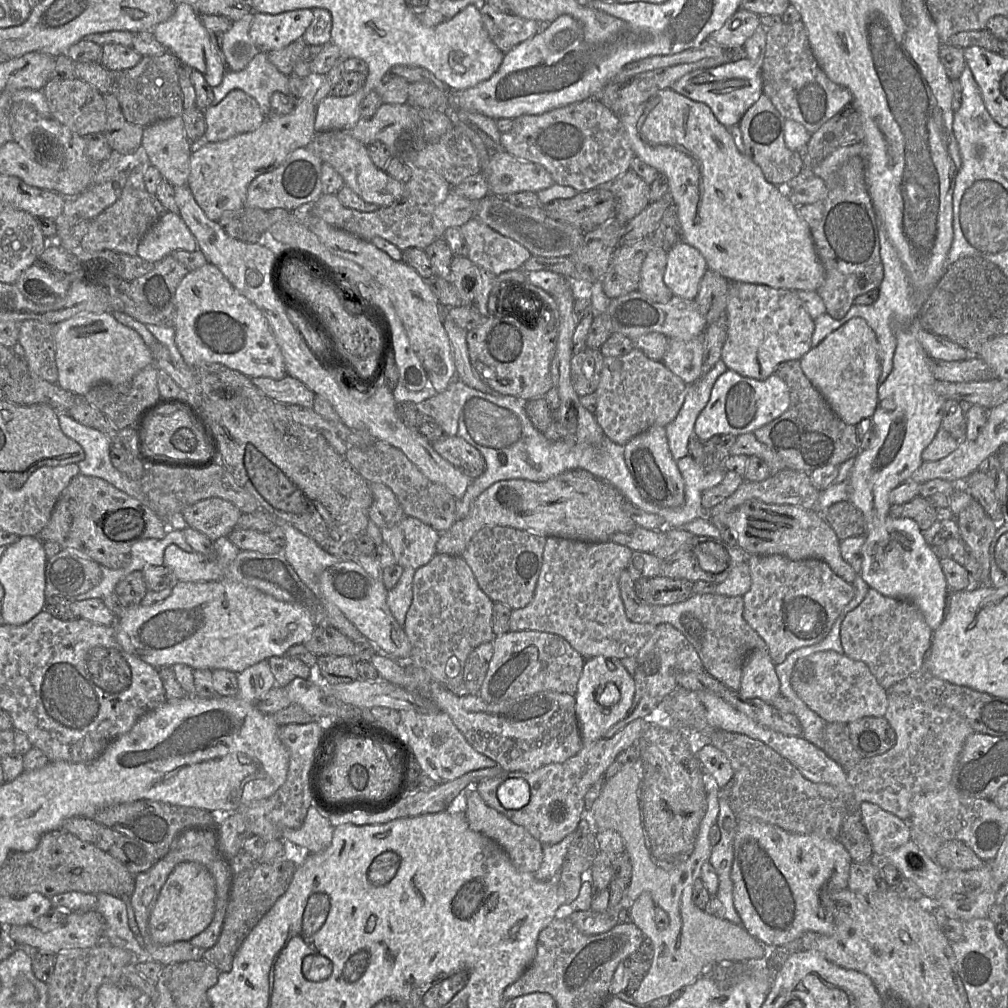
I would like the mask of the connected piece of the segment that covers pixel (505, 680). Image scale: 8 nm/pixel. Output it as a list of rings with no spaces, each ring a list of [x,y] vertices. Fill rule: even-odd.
[[[533,630],[495,635],[493,655],[478,695],[486,703],[499,703],[544,690],[575,697],[584,658],[563,637]]]

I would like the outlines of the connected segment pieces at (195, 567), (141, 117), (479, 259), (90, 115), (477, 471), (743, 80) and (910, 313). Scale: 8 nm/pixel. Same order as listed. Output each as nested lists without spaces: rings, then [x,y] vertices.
[[[227,536],[213,542],[216,551],[214,559],[193,552],[185,552],[176,545],[169,545],[164,553],[163,565],[182,582],[208,582],[224,579],[229,565],[240,550]]]
[[[166,51],[159,56],[143,56],[136,66],[113,72],[112,93],[118,99],[128,122],[146,127],[182,115],[183,93],[177,67],[178,59]]]
[[[477,218],[459,227],[468,244],[468,258],[493,276],[521,269],[532,256],[528,249]]]
[[[49,79],[43,88],[51,116],[80,136],[104,131],[107,116],[104,95],[89,83],[74,79]]]
[[[443,434],[431,442],[434,450],[470,479],[478,478],[486,468],[486,462],[480,451],[458,435]]]
[[[744,57],[713,68],[702,68],[685,74],[671,88],[683,96],[705,103],[725,127],[738,125],[745,112],[762,95],[761,67]]]
[[[878,220],[878,231],[880,239],[880,256],[884,268],[884,276],[879,286],[879,295],[877,300],[870,305],[853,304],[844,317],[834,319],[827,312],[818,316],[815,322],[815,329],[812,335],[811,346],[817,346],[828,334],[845,324],[853,317],[865,319],[871,328],[875,331],[878,341],[878,354],[881,364],[881,373],[878,380],[878,386],[888,377],[893,367],[893,357],[897,345],[895,336],[896,326],[910,326],[921,313],[922,307],[927,300],[927,294],[921,294],[911,285],[908,275],[902,265],[902,262],[892,245],[887,231]]]

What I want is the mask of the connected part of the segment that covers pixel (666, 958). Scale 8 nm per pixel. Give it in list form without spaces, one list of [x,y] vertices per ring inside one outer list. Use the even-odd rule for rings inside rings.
[[[640,761],[622,765],[619,771],[605,783],[598,798],[592,805],[590,814],[594,819],[594,827],[596,830],[610,829],[620,834],[624,841],[624,851],[630,858],[632,873],[630,882],[626,888],[626,893],[628,899],[633,901],[630,909],[632,923],[640,929],[644,937],[652,941],[654,950],[651,967],[632,998],[638,1006],[647,1006],[657,998],[669,996],[677,991],[683,991],[685,987],[696,981],[700,976],[705,975],[706,970],[713,965],[736,961],[764,960],[767,957],[769,949],[751,936],[742,926],[742,923],[734,924],[707,910],[700,909],[692,899],[694,883],[700,878],[702,866],[705,862],[709,862],[712,851],[709,832],[711,827],[716,824],[719,815],[719,789],[709,779],[707,810],[700,824],[700,831],[694,850],[686,861],[675,865],[671,869],[665,869],[652,857],[649,848],[649,838],[642,822],[639,807],[640,782]],[[656,906],[663,908],[669,915],[670,922],[665,929],[659,929],[654,921],[654,910]]]

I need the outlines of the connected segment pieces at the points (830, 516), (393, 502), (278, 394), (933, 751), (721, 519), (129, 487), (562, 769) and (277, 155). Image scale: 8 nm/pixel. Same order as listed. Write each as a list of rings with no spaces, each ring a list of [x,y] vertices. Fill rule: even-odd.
[[[850,500],[832,504],[823,512],[823,517],[840,541],[852,536],[865,535],[865,517]]]
[[[370,482],[373,503],[369,509],[370,520],[379,528],[393,527],[405,513],[393,491],[383,483]]]
[[[288,374],[279,380],[267,377],[255,377],[251,380],[264,394],[275,401],[313,408],[315,393]]]
[[[889,693],[884,717],[896,733],[895,745],[887,752],[863,757],[847,772],[857,804],[867,801],[904,821],[910,818],[910,803],[917,794],[946,788],[952,779],[966,738],[974,731],[955,711],[929,706],[915,698]]]
[[[786,468],[763,481],[744,480],[732,495],[714,508],[707,510],[707,518],[709,518],[718,529],[719,527],[727,527],[726,517],[749,500],[760,500],[768,504],[792,504],[805,509],[816,510],[816,503],[820,492],[821,491],[812,484],[810,473]]]
[[[58,412],[61,430],[84,450],[85,457],[78,462],[79,473],[101,478],[148,506],[140,481],[134,481],[118,471],[110,460],[111,439],[101,431],[73,419],[67,412]]]
[[[638,718],[611,738],[583,744],[574,756],[564,762],[547,764],[533,772],[502,771],[493,778],[480,781],[476,789],[487,806],[524,827],[541,844],[556,844],[578,827],[588,789],[621,751],[636,744],[647,724],[648,721]]]
[[[313,80],[309,84],[309,89],[304,97],[295,104],[289,114],[278,118],[265,119],[262,125],[252,132],[242,133],[219,142],[204,141],[193,148],[190,157],[190,175],[187,185],[195,201],[210,220],[218,221],[224,212],[245,206],[248,186],[257,176],[275,169],[294,150],[306,147],[313,140],[316,135],[314,123],[317,107],[313,101],[314,94]]]

